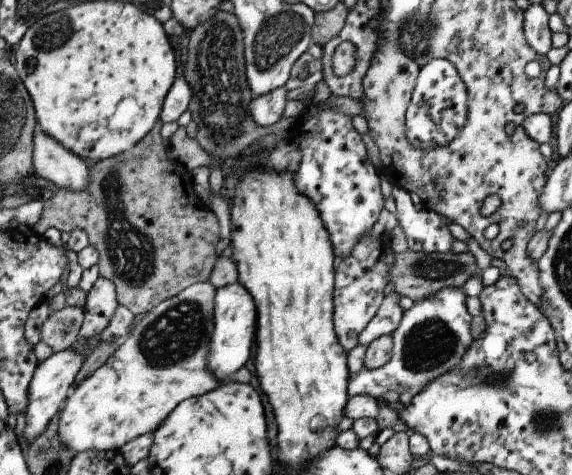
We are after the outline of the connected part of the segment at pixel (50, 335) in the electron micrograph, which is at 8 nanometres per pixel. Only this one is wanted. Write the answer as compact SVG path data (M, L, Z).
M64 306L58 313L51 313L48 321L40 329L40 339L52 351L61 352L73 347L74 341L79 339L79 331L83 322L83 308Z

